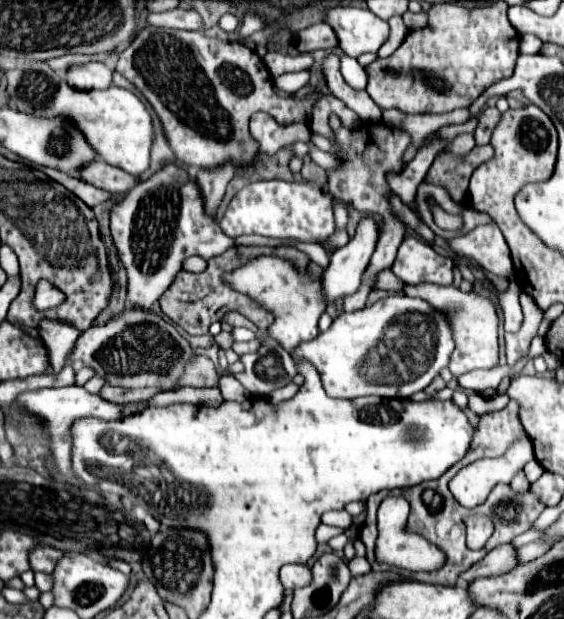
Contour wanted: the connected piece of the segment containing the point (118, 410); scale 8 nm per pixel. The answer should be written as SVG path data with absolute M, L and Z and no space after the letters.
M70 385L70 387L62 387L62 389L40 389L40 391L32 391L32 393L22 393L16 399L16 403L20 407L30 409L32 413L36 413L44 419L44 425L48 427L50 441L52 441L52 457L54 457L56 467L62 473L70 473L70 457L68 457L70 455L70 445L68 445L70 425L80 417L102 417L108 421L124 419L124 409L126 409L126 405L110 403L110 401L102 399L100 395L92 395L84 387L78 387L78 385Z

